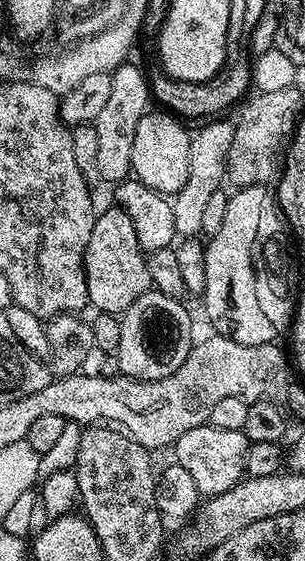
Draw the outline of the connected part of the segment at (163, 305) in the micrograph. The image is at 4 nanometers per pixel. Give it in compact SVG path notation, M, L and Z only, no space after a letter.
M151 290L140 294L140 298L136 298L136 302L132 302L132 306L128 306L128 310L121 313L120 346L116 353L117 371L121 375L130 376L133 380L159 380L176 374L176 370L184 366L184 358L188 358L195 336L190 312L182 303L181 299Z

